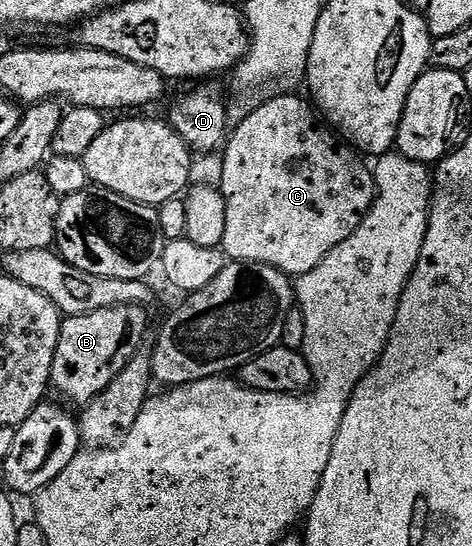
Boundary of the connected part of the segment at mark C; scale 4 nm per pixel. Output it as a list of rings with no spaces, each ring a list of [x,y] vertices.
[[[292,92],[281,93],[279,96],[269,97],[261,101],[254,110],[250,111],[244,120],[229,133],[228,141],[222,151],[224,158],[222,180],[219,184],[219,192],[225,198],[226,204],[226,232],[222,245],[225,255],[233,262],[253,262],[254,264],[266,264],[270,268],[278,268],[283,274],[299,276],[310,272],[310,268],[318,268],[322,260],[342,240],[346,240],[362,224],[362,220],[368,215],[372,207],[372,201],[376,199],[376,182],[372,179],[372,170],[363,157],[357,151],[349,148],[321,119],[314,109],[311,101],[303,102],[295,98]]]

